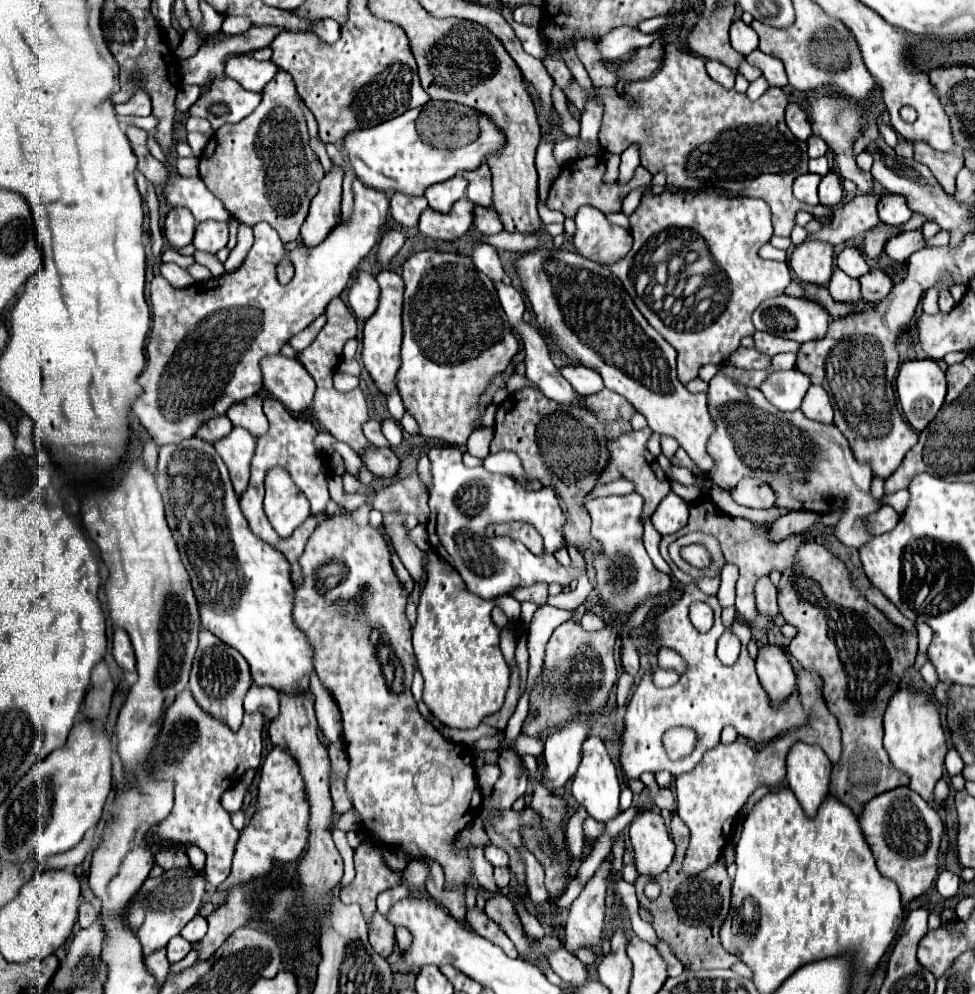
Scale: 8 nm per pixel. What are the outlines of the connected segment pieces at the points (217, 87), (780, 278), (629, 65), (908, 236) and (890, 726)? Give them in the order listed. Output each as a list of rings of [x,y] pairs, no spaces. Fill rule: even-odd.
[[[223,79],[203,91],[189,113],[209,119],[213,131],[217,131],[225,123],[239,123],[241,119],[251,115],[259,101],[261,93],[247,91],[233,79]]]
[[[645,191],[641,197],[641,203],[637,211],[629,217],[631,223],[631,235],[633,235],[633,247],[631,251],[619,259],[613,265],[605,265],[611,273],[615,273],[625,291],[631,295],[635,301],[637,309],[643,313],[643,317],[667,339],[675,351],[677,351],[677,371],[679,371],[679,381],[687,383],[693,377],[697,377],[697,371],[707,365],[721,365],[727,361],[727,355],[735,353],[739,347],[739,341],[747,335],[755,333],[755,327],[751,323],[753,311],[769,297],[783,295],[785,287],[791,283],[789,269],[783,269],[783,263],[777,261],[763,261],[757,251],[761,245],[765,245],[771,235],[773,235],[773,225],[771,225],[771,209],[763,199],[745,197],[741,195],[727,195],[727,193],[717,193],[717,191],[663,191],[661,195],[653,195],[651,191]],[[667,229],[691,229],[699,233],[711,255],[713,261],[725,271],[729,277],[729,293],[725,301],[719,301],[719,295],[711,297],[711,323],[703,327],[701,331],[675,331],[667,327],[657,313],[653,313],[645,301],[635,293],[635,283],[631,281],[631,267],[638,251],[657,233],[667,231]]]
[[[655,39],[647,49],[637,49],[635,57],[619,67],[619,75],[629,81],[647,79],[655,73],[655,69],[659,69],[661,61],[663,61],[663,45],[659,39]]]
[[[915,229],[915,231],[905,231],[905,233],[899,233],[891,239],[887,239],[885,253],[893,261],[907,261],[909,255],[919,251],[921,247],[925,247],[925,239],[921,235],[921,229]]]
[[[899,689],[885,711],[885,739],[883,747],[889,753],[891,765],[897,771],[909,775],[909,787],[917,791],[925,801],[933,799],[933,787],[943,775],[943,759],[947,753],[947,743],[943,727],[939,721],[937,707],[923,695],[913,689]]]

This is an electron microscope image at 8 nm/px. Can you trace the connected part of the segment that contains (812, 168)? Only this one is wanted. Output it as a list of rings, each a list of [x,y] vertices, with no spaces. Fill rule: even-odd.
[[[825,157],[809,159],[809,172],[819,173],[819,175],[827,175],[829,173],[829,164]]]

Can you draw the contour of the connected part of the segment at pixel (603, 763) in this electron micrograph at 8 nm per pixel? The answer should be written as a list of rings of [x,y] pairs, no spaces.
[[[591,735],[583,743],[583,759],[581,759],[581,765],[573,777],[571,789],[573,789],[573,797],[577,799],[577,803],[581,807],[585,807],[589,817],[593,817],[599,823],[609,823],[611,819],[615,819],[621,813],[621,809],[619,809],[621,787],[619,787],[619,779],[617,779],[617,769],[607,753],[605,743],[597,735]]]

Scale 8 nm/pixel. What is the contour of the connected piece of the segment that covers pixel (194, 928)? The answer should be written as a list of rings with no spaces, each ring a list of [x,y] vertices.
[[[195,915],[195,919],[191,919],[183,927],[181,937],[185,937],[189,943],[197,943],[197,941],[201,941],[205,937],[205,933],[207,933],[207,921],[205,921],[205,917]]]

